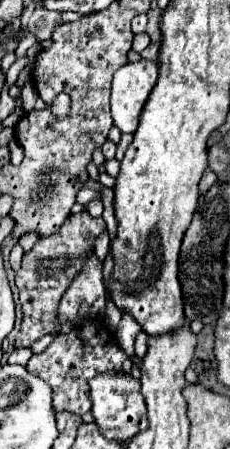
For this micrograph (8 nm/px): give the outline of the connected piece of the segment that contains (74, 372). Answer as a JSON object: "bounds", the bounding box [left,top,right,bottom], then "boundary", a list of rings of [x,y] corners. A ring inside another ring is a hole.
{"bounds":[26,316,132,416],"boundary":[[[82,316],[82,320],[76,322],[68,334],[58,334],[44,352],[34,354],[28,360],[26,370],[50,384],[54,412],[66,410],[78,416],[90,412],[90,390],[86,388],[88,380],[94,378],[98,372],[130,372],[132,360],[112,340],[114,334],[108,330],[102,318]]]}

